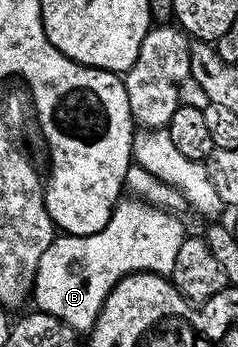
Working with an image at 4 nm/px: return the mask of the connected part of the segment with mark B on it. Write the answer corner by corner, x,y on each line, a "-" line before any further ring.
121,200
111,207
108,221
90,236
53,237
50,248
38,260
34,287
35,309
62,320
71,330
91,331
100,305
118,280
127,274
171,275
178,248
182,248
186,231
181,219
145,200

